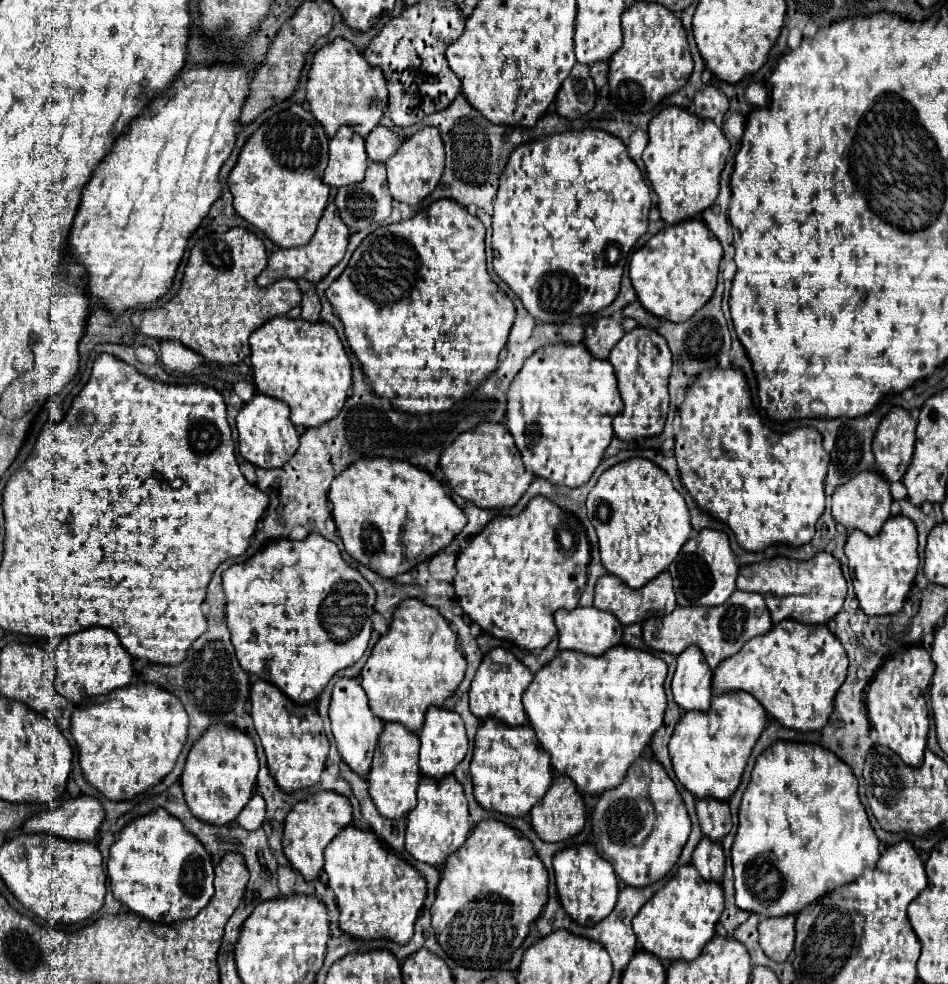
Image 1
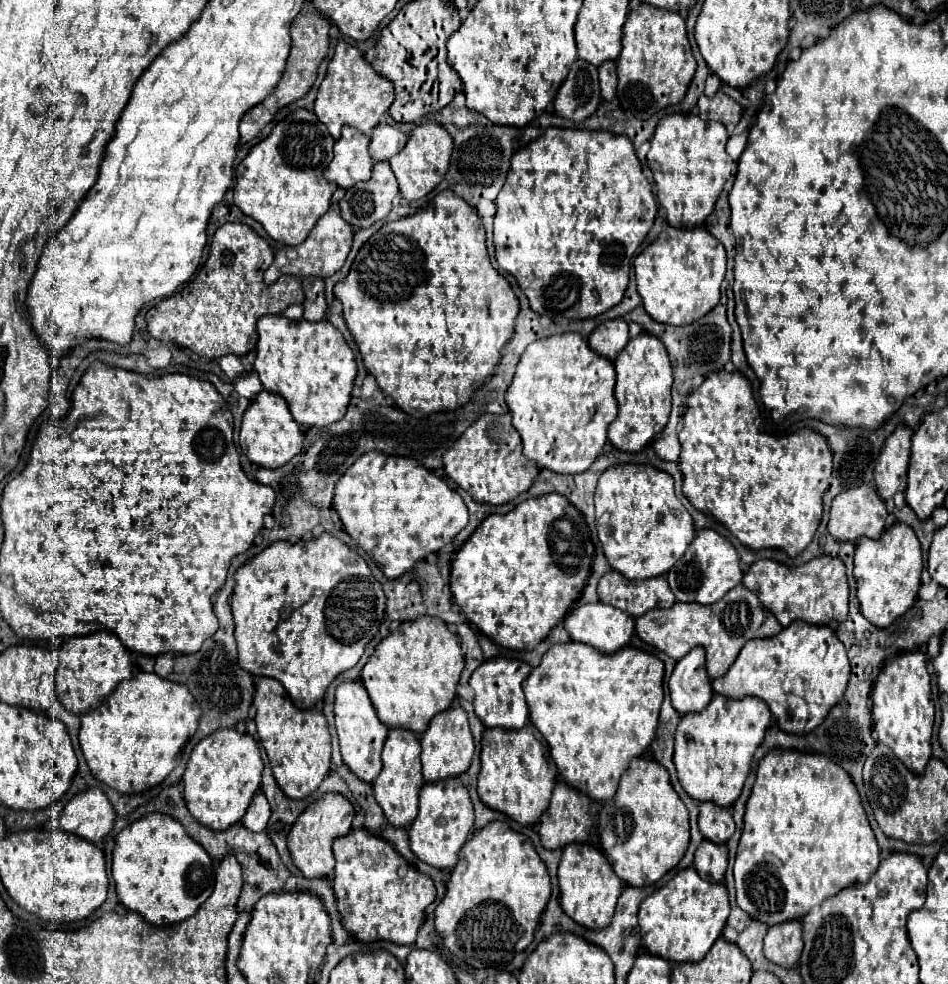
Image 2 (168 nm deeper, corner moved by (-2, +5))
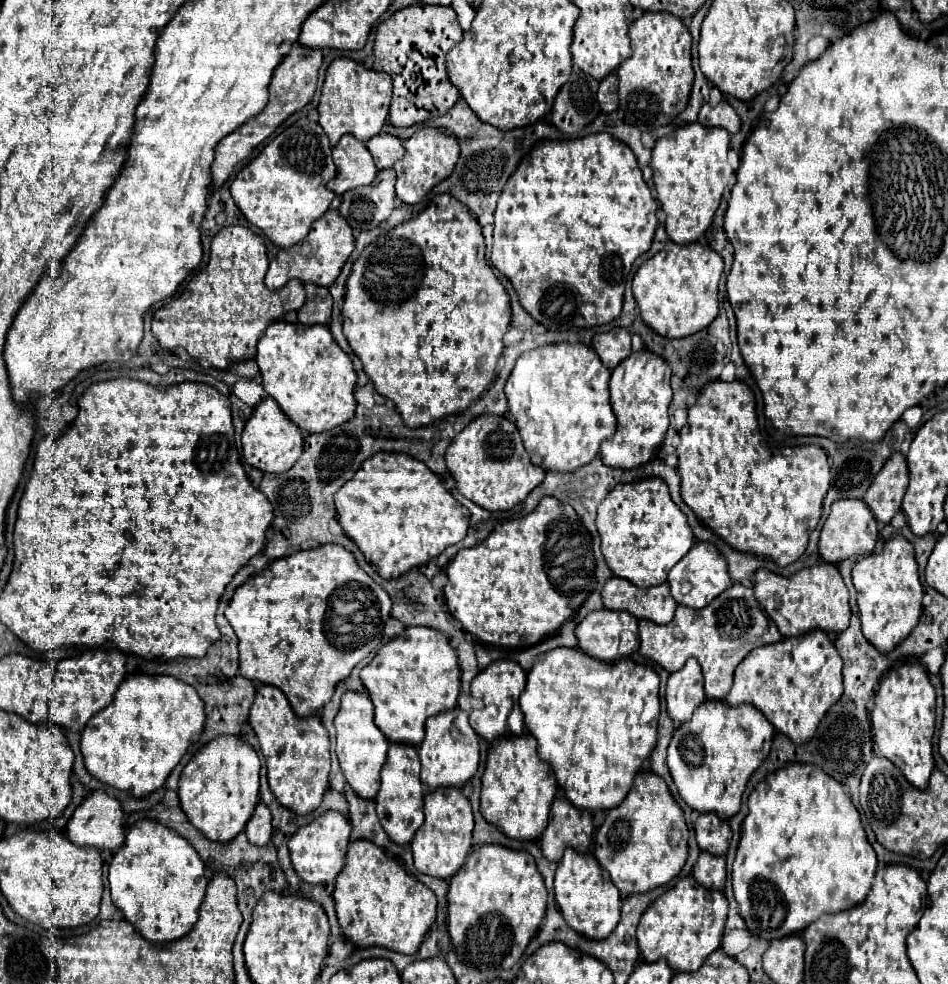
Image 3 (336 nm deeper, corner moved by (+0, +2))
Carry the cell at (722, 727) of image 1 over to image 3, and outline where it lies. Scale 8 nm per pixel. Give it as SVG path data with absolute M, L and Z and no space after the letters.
M705 700L695 710L693 718L675 730L671 744L667 748L667 766L683 802L697 812L717 812L719 818L723 820L735 816L739 812L741 796L749 776L759 768L759 764L769 754L773 732L775 728L771 726L771 722L767 722L767 718L751 704L729 706L723 700Z

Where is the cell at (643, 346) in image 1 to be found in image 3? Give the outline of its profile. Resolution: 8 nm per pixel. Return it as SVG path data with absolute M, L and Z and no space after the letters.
M647 348L629 354L629 358L625 358L613 370L609 390L611 390L611 406L617 416L617 432L613 438L601 442L601 458L607 466L635 468L655 458L669 426L667 408L673 396L669 378L671 378L671 366L667 366L663 358L651 354L651 350Z

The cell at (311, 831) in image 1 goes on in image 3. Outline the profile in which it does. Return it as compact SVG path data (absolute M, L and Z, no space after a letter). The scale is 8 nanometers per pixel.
M327 810L325 814L317 816L307 826L301 826L291 836L291 864L301 880L309 884L329 884L335 882L337 874L343 870L345 864L345 852L351 836L351 824L349 820L335 810Z

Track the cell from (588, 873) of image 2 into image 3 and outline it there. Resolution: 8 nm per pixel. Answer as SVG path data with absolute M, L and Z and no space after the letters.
M565 850L563 860L555 872L555 900L565 922L579 934L595 940L607 938L619 922L621 894L615 890L611 878L607 878L607 870L595 862L591 854L579 854L575 850Z

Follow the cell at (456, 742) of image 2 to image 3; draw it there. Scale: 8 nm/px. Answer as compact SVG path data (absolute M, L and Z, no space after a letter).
M453 708L449 712L441 712L427 720L427 734L419 748L421 758L421 782L425 788L435 790L439 786L455 786L461 788L479 766L479 738L475 730L469 726L467 712Z

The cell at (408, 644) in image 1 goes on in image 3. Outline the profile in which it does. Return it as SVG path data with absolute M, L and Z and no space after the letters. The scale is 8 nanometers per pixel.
M429 626L405 628L399 636L391 638L385 646L381 646L375 658L361 670L361 680L369 690L371 702L375 704L375 724L387 736L387 740L405 742L411 746L423 742L423 728L427 718L457 706L459 678L461 678L461 670L459 670L457 652L453 650L453 646L449 644L443 632Z

